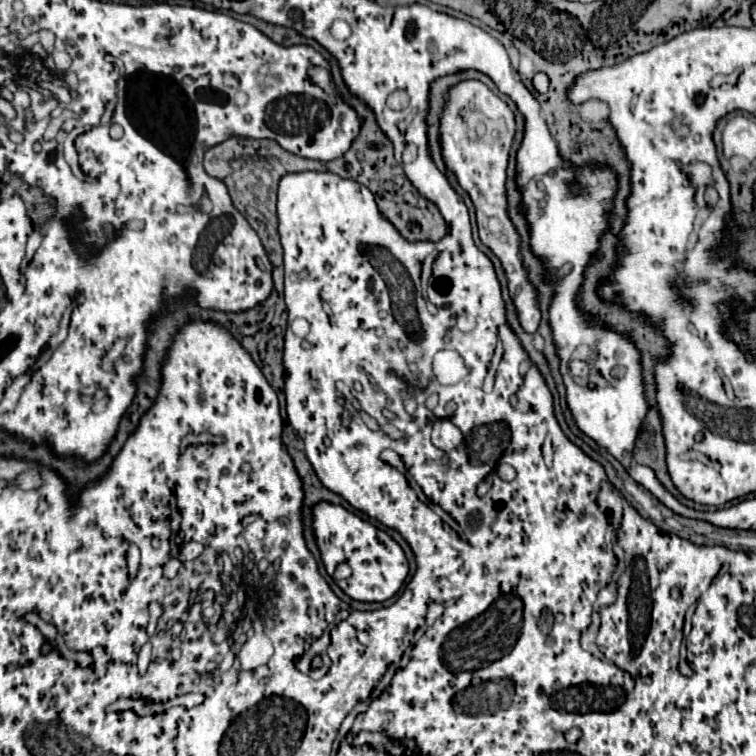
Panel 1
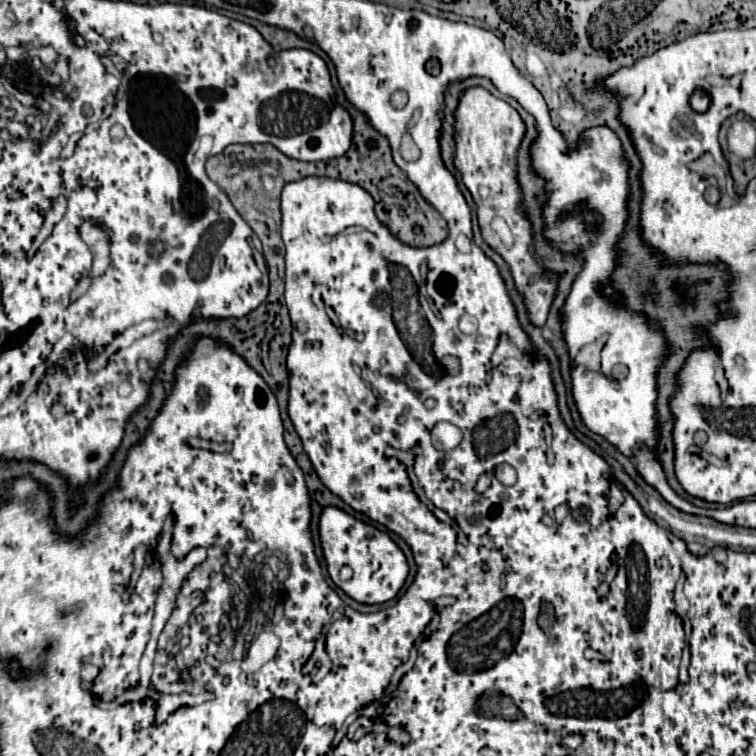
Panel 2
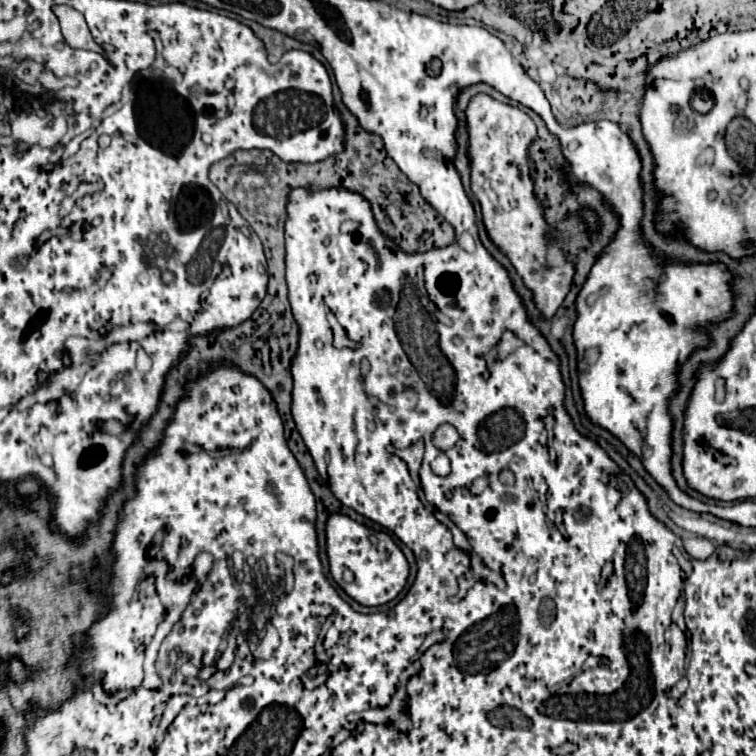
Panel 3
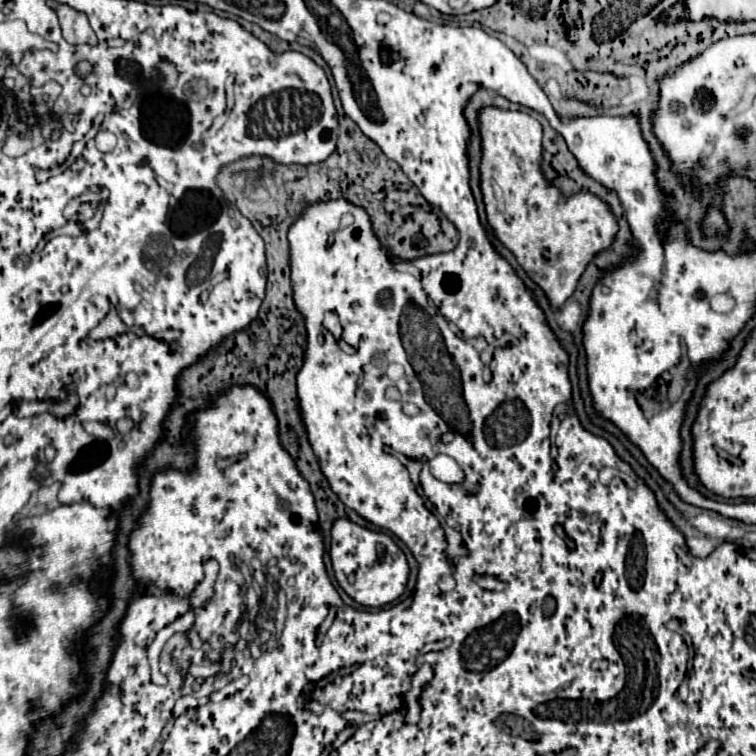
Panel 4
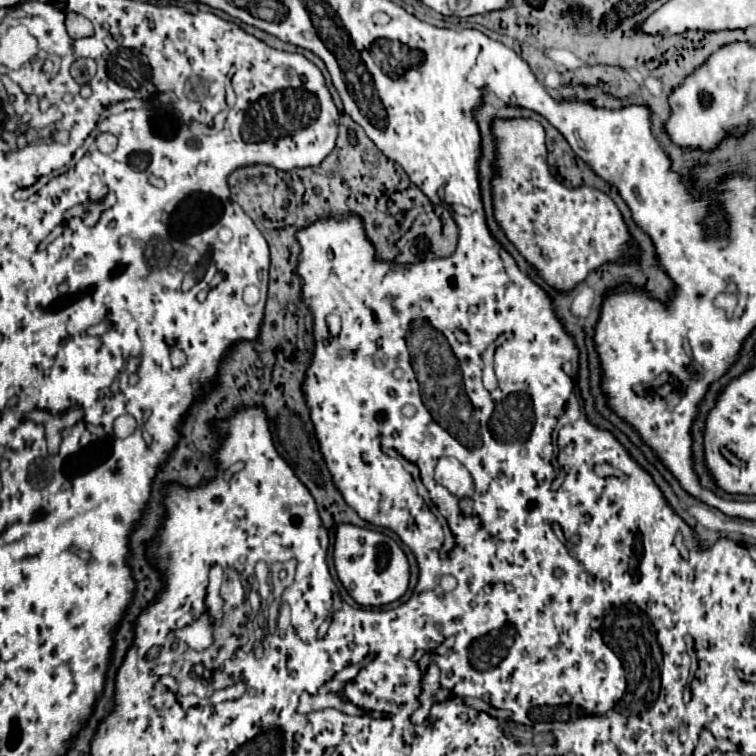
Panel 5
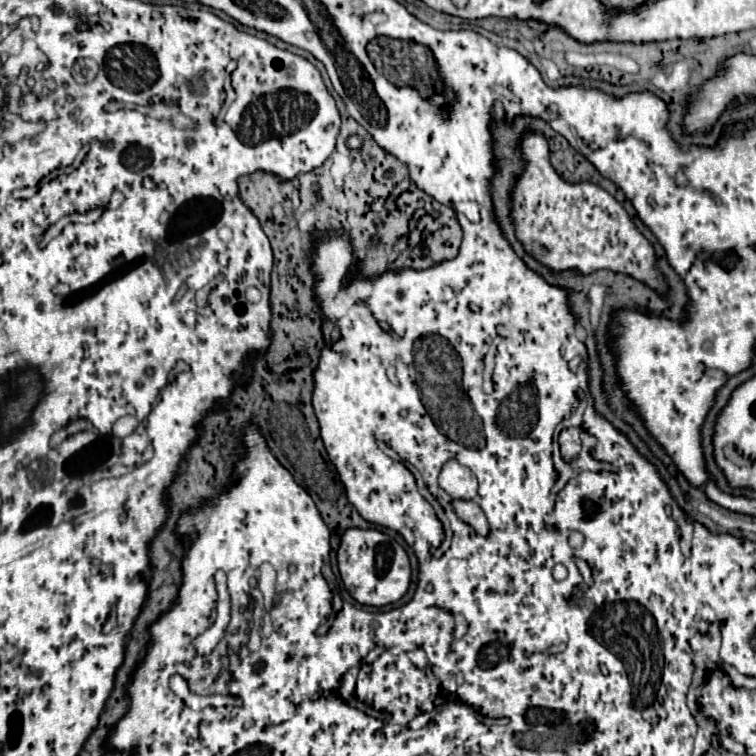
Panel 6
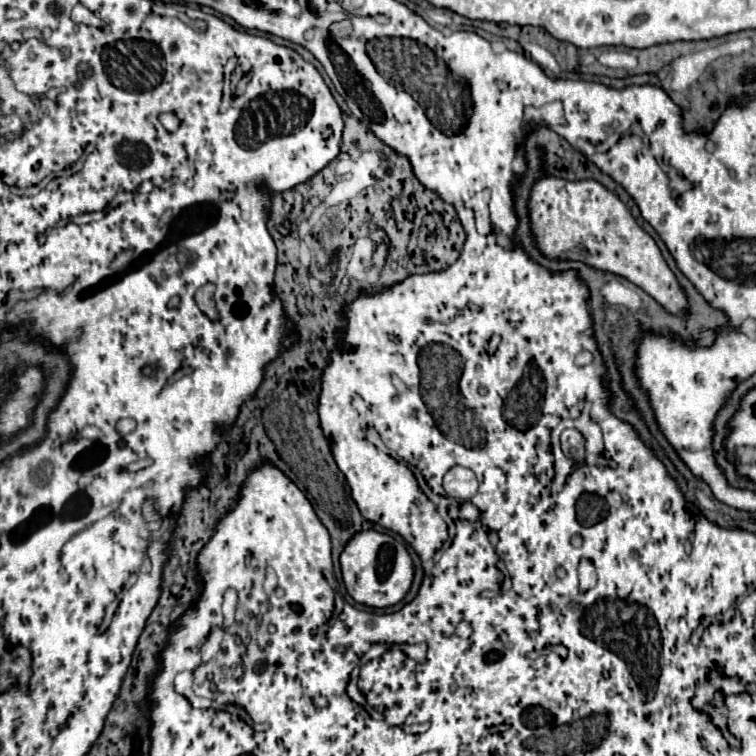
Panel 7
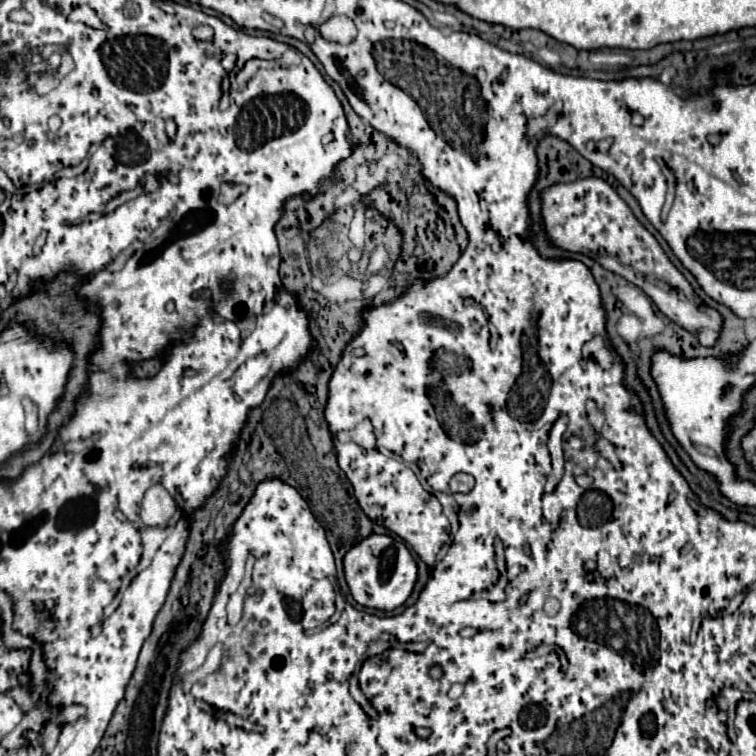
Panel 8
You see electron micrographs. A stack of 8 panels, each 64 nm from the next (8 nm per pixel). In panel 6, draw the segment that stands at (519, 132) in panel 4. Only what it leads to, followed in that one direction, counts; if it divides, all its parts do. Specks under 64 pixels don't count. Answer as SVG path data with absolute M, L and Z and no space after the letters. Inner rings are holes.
M524 130L518 148L524 170L516 178L510 216L514 220L516 238L522 242L526 254L554 272L578 270L586 276L600 268L610 268L630 274L658 292L668 290L664 276L654 268L654 248L636 230L614 196L590 182L564 182L548 162L548 142L542 134Z

